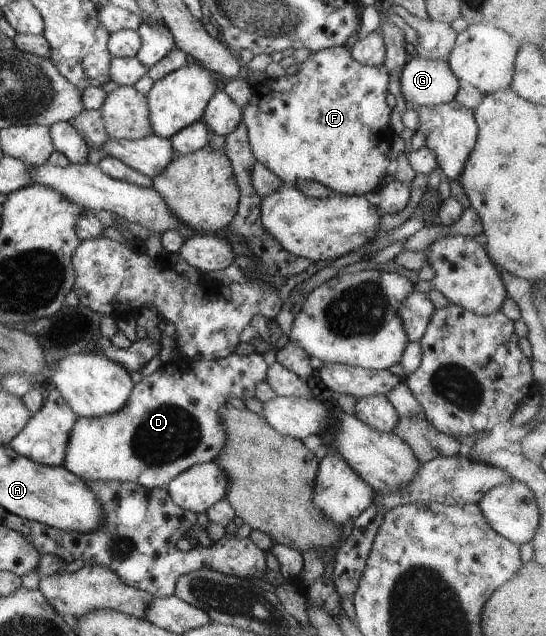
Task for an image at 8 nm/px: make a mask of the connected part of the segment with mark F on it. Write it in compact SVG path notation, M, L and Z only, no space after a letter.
M336 46L317 52L311 52L307 61L300 65L300 71L293 76L286 75L281 79L272 80L265 78L252 86L252 97L245 110L242 120L248 130L248 143L256 162L265 165L268 170L273 171L285 185L295 186L301 181L313 181L321 183L324 187L339 194L363 195L369 192L376 192L388 180L387 167L391 161L391 144L396 135L389 123L391 108L385 102L389 85L389 74L385 71L384 65L377 67L365 66L351 58L350 51L344 46Z

